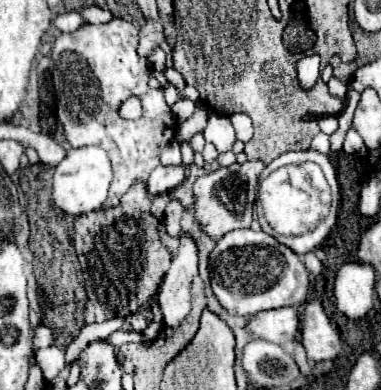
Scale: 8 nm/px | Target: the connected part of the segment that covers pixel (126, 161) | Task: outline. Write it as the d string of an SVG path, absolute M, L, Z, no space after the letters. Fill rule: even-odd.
M114 17L108 23L86 23L72 33L62 33L52 47L58 121L64 127L66 141L74 149L98 145L110 155L114 179L106 207L118 205L120 197L132 187L132 183L148 179L150 171L160 165L160 151L176 135L176 123L164 101L164 93L148 87L150 67L136 53L138 33L140 31L132 23ZM132 95L140 97L144 115L138 121L124 121L118 115L118 107Z

